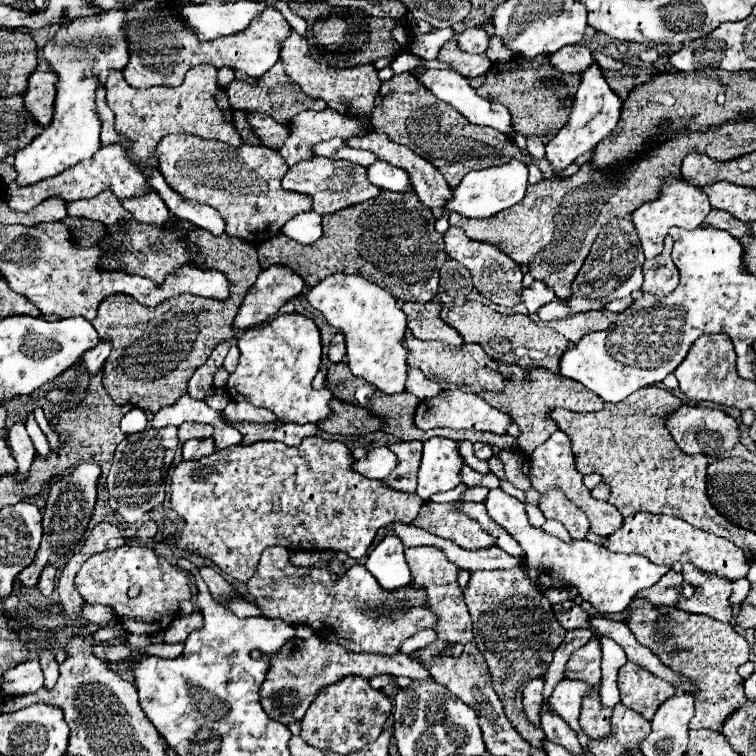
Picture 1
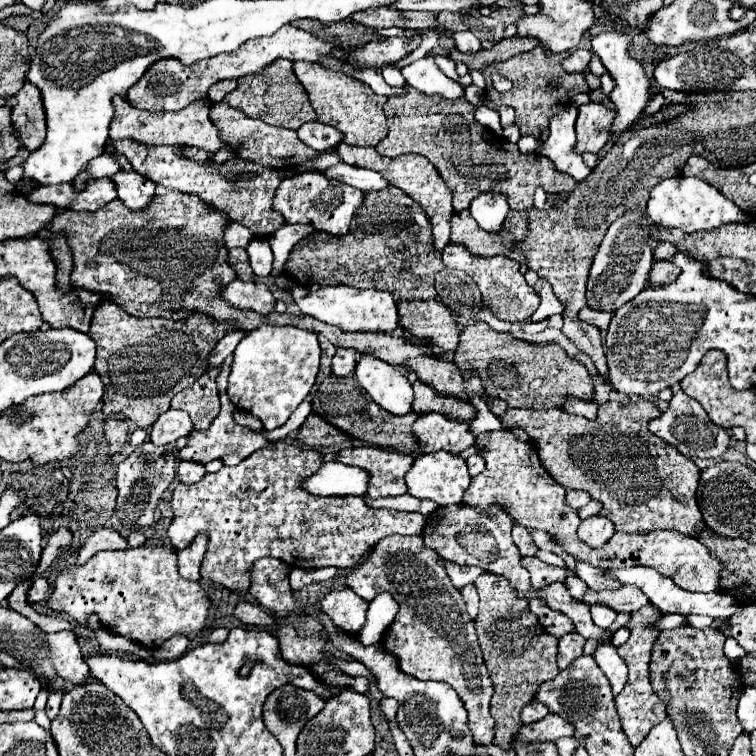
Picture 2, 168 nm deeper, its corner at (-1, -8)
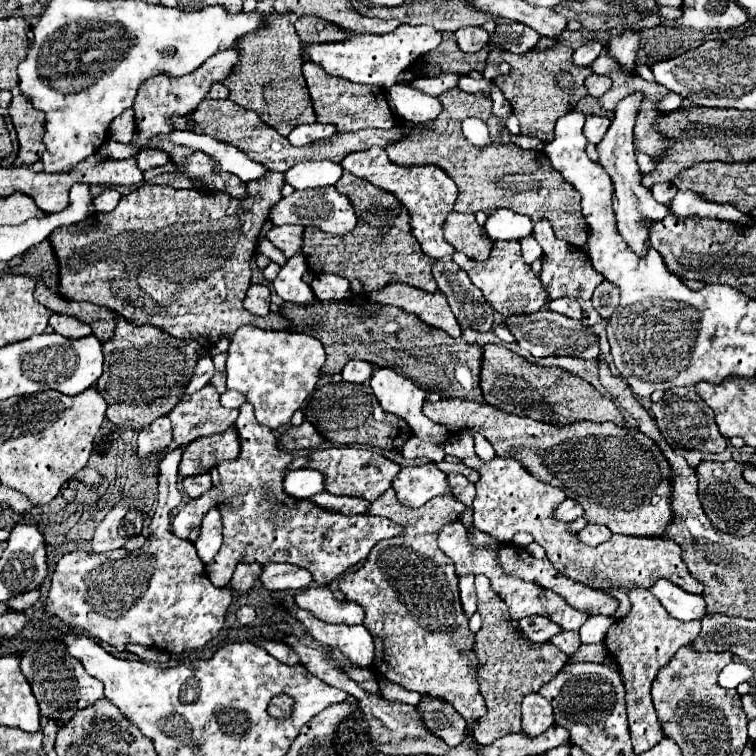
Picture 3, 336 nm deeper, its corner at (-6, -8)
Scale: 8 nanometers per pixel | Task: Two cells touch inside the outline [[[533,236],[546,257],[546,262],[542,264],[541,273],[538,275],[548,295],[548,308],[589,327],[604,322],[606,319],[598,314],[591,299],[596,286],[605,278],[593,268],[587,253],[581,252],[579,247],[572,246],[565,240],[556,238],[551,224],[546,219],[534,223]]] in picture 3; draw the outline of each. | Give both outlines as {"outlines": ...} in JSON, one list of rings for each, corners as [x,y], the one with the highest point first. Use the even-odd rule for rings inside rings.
{"outlines":[[[[537,220],[534,223],[533,236],[540,244],[546,262],[542,264],[539,278],[542,287],[546,290],[549,301],[555,301],[564,297],[591,300],[596,286],[605,278],[593,268],[587,253],[581,252],[579,247],[568,244],[565,240],[556,238],[553,228],[548,220]]],[[[564,297],[559,300],[548,301],[548,308],[553,312],[567,316],[567,318],[578,320],[582,325],[589,327],[596,326],[596,324],[606,320],[598,314],[591,300]]]]}

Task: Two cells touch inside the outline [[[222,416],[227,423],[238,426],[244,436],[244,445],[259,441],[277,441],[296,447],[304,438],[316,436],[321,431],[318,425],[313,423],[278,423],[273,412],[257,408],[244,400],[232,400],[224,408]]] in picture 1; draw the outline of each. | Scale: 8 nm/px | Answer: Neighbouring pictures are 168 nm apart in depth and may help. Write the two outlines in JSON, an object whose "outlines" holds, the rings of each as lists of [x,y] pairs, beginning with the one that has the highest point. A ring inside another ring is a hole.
{"outlines":[[[[232,400],[222,412],[222,416],[231,425],[239,426],[241,423],[269,424],[278,423],[275,415],[270,410],[257,408],[244,400]]],[[[295,422],[241,423],[238,429],[244,436],[244,445],[255,444],[259,441],[277,441],[291,447],[299,446],[304,438],[316,436],[321,431],[317,424]]]]}

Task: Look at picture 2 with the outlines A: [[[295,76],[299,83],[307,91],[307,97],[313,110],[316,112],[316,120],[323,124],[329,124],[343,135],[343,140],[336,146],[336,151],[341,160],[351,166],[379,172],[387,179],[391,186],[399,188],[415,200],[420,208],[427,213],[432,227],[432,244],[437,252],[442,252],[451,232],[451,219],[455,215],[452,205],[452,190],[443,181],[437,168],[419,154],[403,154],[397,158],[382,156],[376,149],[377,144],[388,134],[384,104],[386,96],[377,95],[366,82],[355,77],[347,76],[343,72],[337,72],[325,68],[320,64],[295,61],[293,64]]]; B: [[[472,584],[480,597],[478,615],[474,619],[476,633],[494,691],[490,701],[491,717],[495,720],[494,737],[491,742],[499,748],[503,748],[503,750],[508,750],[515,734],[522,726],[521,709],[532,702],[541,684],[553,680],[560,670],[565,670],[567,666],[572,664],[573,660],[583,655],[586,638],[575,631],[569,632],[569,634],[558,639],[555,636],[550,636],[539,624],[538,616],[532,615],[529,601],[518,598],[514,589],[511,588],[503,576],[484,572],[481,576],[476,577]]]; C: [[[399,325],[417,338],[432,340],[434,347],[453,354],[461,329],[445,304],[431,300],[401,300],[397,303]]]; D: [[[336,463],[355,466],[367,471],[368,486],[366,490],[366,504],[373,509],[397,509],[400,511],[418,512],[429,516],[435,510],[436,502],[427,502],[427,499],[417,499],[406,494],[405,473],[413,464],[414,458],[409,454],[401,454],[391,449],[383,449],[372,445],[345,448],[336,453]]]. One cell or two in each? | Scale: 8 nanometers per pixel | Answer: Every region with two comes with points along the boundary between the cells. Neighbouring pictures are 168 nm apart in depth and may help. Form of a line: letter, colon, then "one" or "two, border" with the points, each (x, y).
A: two, border (342, 142), (351, 145), (375, 147)
B: two, border (558, 639), (556, 663), (560, 669)
C: one
D: two, border (405, 493), (396, 496), (365, 496)

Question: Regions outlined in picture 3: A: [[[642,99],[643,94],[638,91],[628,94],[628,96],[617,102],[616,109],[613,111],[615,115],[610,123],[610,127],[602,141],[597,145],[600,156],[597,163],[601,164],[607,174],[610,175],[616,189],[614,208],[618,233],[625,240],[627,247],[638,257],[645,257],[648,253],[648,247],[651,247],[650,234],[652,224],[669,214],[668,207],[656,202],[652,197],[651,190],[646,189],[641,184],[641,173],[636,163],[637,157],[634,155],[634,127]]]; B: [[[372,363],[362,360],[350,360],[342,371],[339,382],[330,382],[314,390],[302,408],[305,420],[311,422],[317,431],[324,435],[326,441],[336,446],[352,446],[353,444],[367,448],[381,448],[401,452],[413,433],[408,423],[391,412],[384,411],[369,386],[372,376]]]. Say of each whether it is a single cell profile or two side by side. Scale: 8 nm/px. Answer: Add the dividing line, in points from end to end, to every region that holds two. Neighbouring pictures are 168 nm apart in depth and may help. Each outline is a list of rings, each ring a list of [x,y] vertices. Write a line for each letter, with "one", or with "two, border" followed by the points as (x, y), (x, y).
A: one
B: two, border (340, 380), (356, 383), (367, 382)

